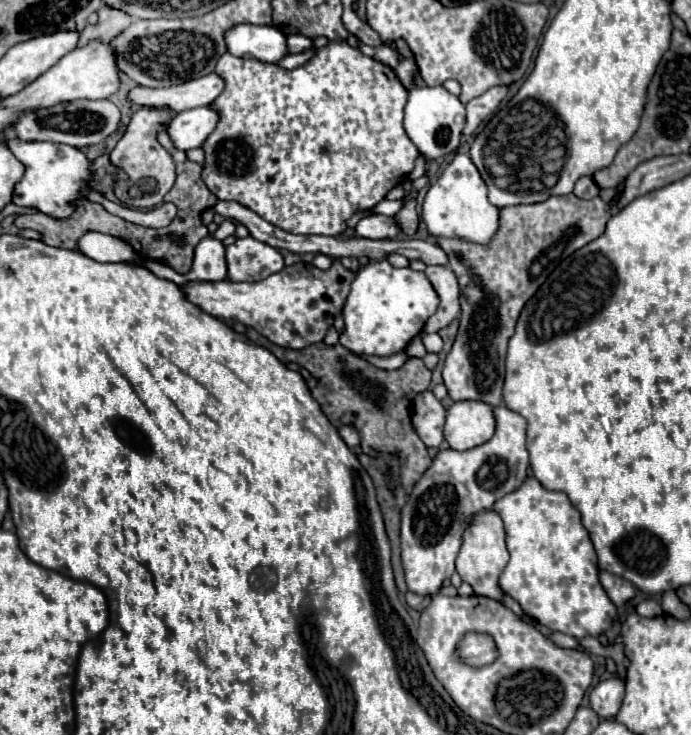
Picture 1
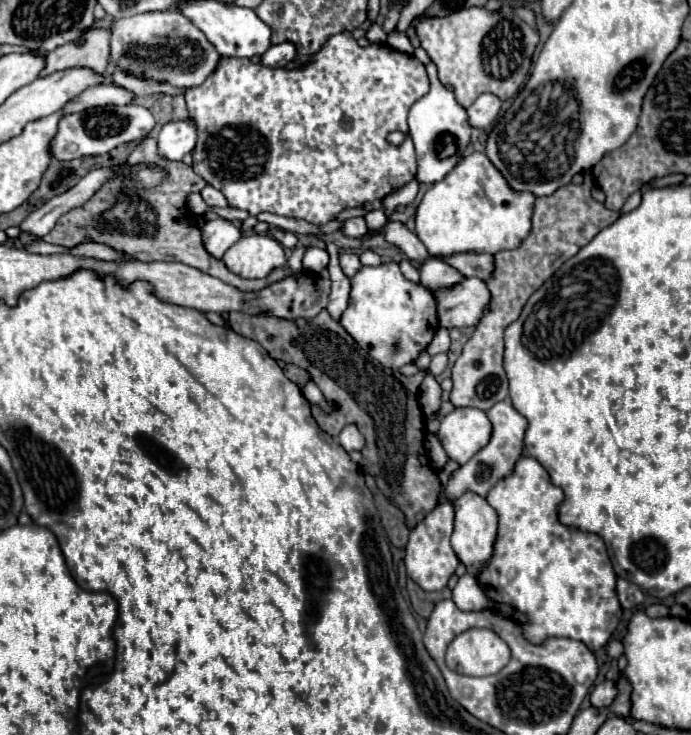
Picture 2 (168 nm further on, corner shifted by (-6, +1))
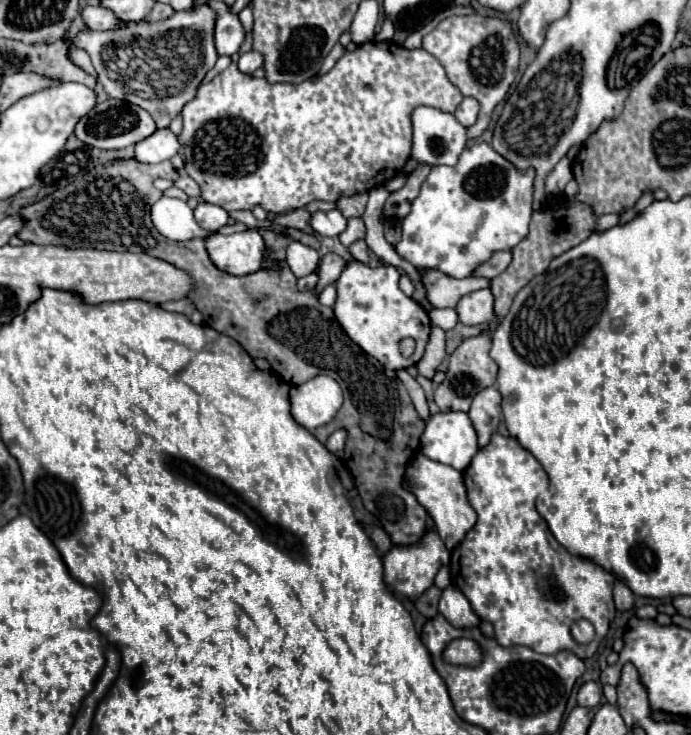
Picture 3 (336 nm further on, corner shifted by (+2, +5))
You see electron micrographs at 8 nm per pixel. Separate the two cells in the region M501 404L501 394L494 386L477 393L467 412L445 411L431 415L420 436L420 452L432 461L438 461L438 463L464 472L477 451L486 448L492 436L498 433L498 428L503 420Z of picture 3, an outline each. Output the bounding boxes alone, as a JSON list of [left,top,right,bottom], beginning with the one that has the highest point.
[[467,387,503,450],[419,411,479,472]]

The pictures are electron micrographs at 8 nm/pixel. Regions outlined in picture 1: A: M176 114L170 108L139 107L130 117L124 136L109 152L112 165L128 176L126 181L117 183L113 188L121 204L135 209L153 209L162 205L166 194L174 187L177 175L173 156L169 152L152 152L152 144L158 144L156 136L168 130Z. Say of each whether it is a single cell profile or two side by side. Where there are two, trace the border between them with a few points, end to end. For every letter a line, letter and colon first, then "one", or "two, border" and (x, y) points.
A: one

